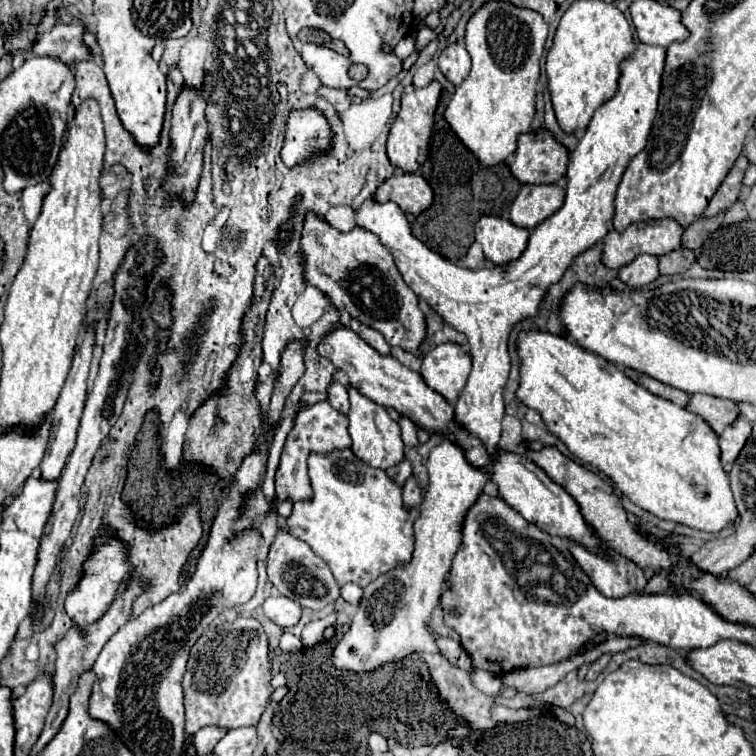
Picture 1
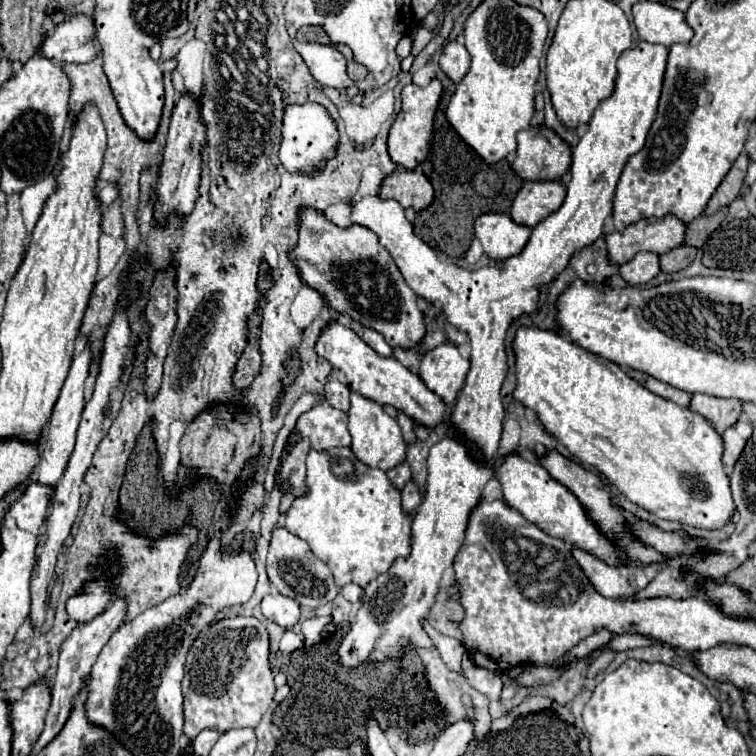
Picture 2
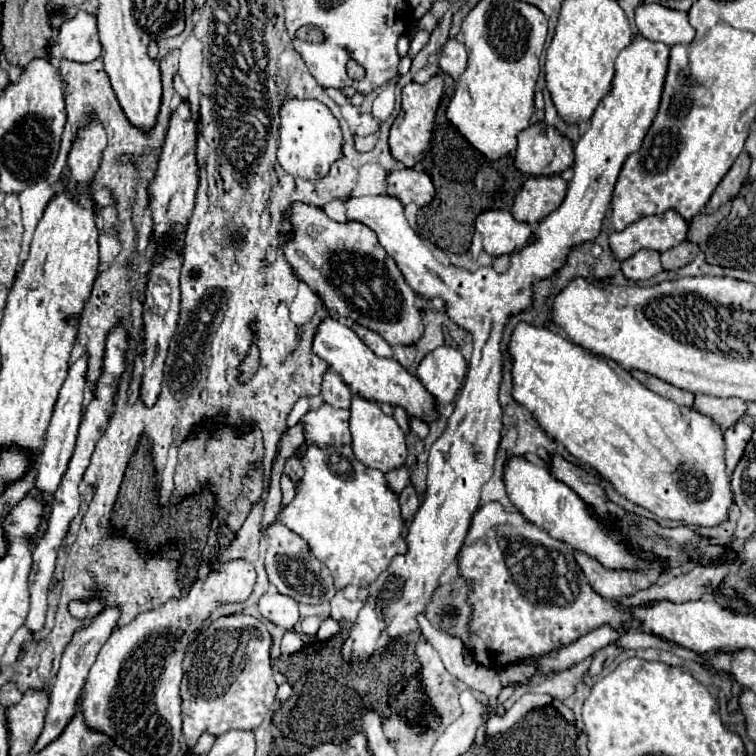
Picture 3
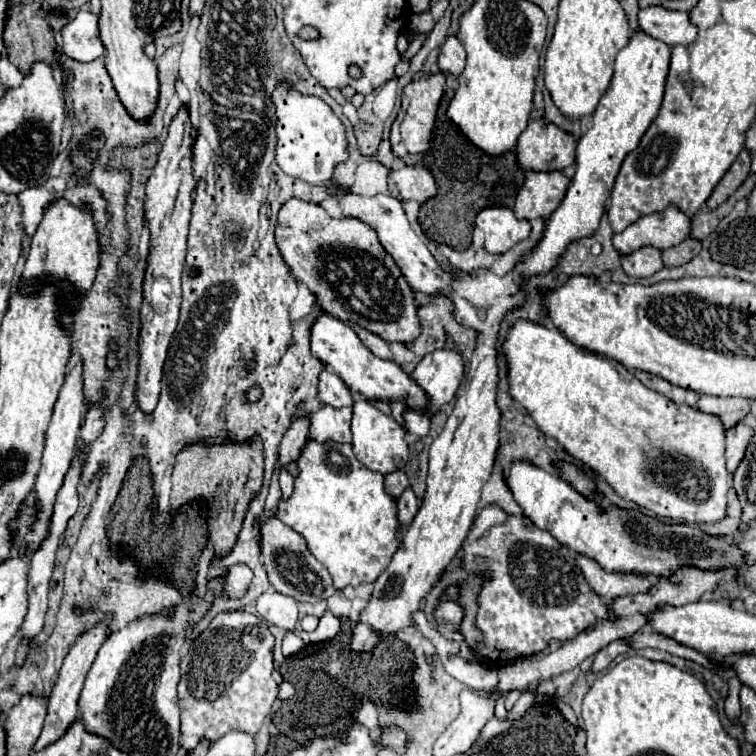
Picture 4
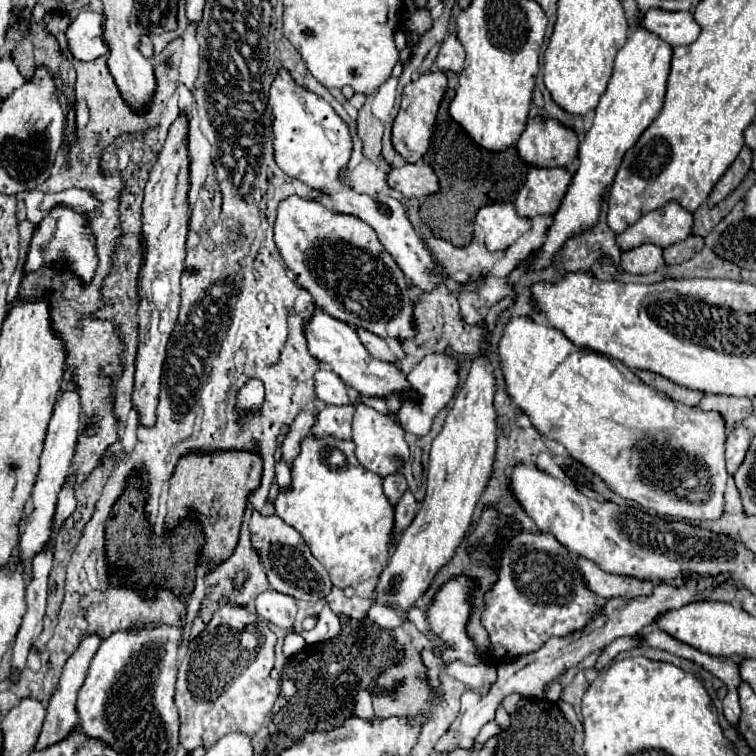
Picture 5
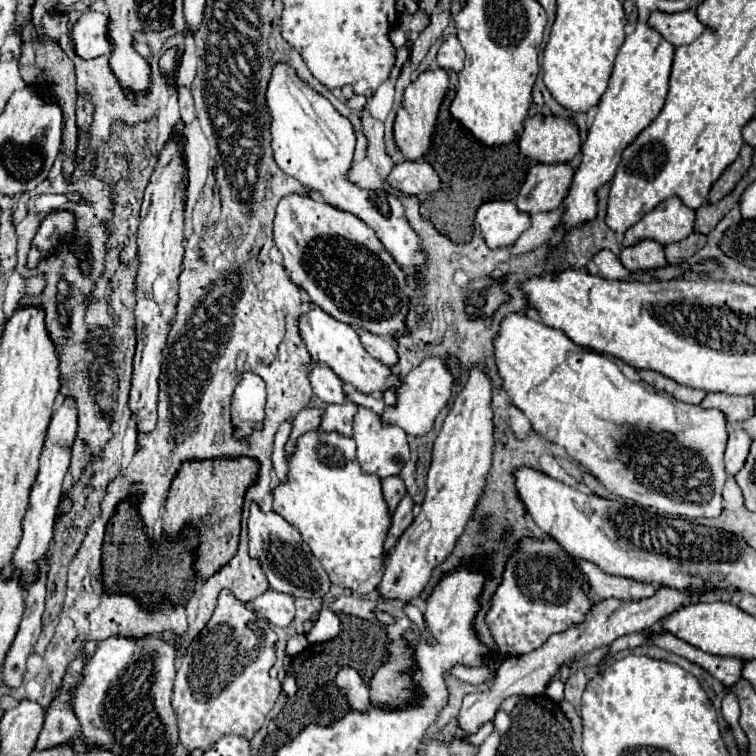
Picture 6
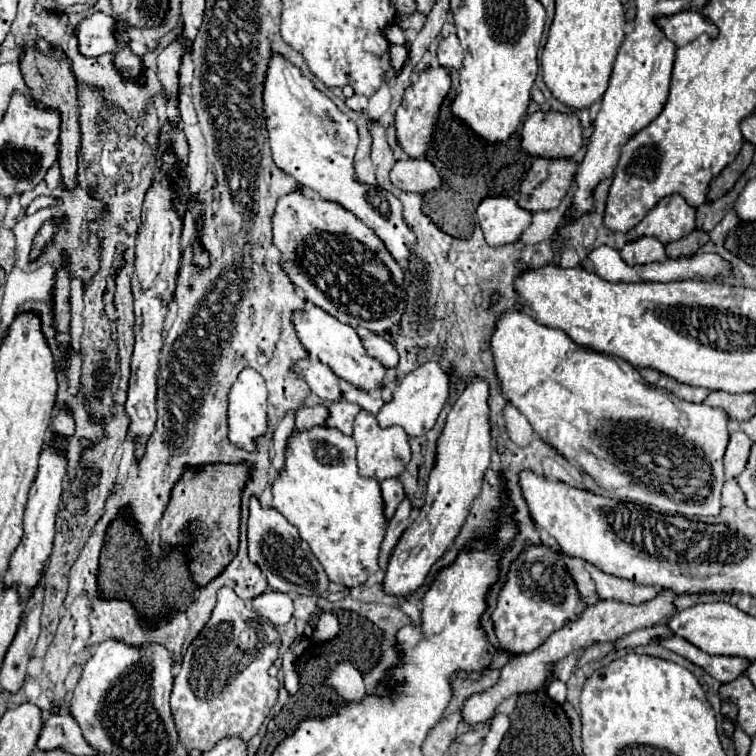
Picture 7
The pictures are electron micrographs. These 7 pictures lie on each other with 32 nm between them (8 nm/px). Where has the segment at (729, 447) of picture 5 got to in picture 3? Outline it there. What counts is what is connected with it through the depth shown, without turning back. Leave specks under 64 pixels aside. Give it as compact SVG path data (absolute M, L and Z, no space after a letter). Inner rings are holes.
M738 420L732 428L728 428L724 432L724 440L726 440L726 454L724 454L724 460L726 460L726 472L732 474L734 466L738 464L748 440L752 436L752 426L748 426L744 420Z

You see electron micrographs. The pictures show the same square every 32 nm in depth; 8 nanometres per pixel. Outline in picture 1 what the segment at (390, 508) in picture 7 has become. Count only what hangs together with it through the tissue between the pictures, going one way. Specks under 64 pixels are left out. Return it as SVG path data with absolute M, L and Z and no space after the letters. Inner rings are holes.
M404 458L400 464L396 464L396 466L392 466L392 468L388 468L386 470L388 472L388 476L396 482L396 484L404 484L406 482L406 478L408 476L412 476L412 464L410 464L410 460L408 458Z

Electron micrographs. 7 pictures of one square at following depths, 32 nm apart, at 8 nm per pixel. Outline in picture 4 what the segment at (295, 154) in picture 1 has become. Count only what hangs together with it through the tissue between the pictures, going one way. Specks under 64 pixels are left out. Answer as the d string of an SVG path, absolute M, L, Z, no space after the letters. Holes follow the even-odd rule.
M280 84L272 100L276 104L276 162L280 168L304 182L310 184L326 184L332 176L332 168L338 162L344 162L348 158L346 154L346 134L342 122L334 116L330 106L314 96L302 96L294 90L290 90L286 84Z

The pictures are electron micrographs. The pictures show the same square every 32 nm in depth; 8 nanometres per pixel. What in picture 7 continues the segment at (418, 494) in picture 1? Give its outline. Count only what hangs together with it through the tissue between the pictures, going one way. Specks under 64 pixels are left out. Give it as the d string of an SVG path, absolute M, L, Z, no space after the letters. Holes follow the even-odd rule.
M404 498L404 500L400 502L400 506L396 508L396 514L392 516L392 520L388 522L388 528L386 528L386 536L384 536L382 550L380 550L380 568L382 568L382 570L386 570L386 562L388 562L388 558L390 558L392 548L394 548L396 542L400 540L402 532L408 528L410 516L412 516L412 504L410 504L408 498Z

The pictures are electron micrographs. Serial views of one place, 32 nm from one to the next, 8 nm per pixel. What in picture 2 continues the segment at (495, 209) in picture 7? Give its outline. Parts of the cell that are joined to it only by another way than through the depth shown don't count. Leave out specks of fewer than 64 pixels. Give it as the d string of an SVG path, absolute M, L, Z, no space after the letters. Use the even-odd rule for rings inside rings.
M482 214L476 220L474 230L484 254L498 262L518 256L530 236L530 228L512 222L506 214Z

